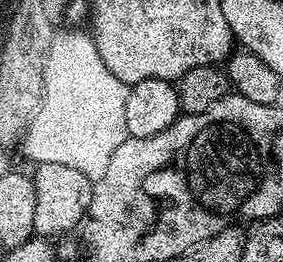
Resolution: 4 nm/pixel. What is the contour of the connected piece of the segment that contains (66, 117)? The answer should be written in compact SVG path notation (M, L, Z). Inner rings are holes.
M79 33L77 63L73 63L73 55L65 55L65 71L53 79L49 103L45 103L41 119L37 119L37 127L28 127L24 133L25 155L30 164L71 165L71 169L79 169L88 179L101 179L107 173L107 165L111 165L111 157L115 157L115 149L123 145L129 134L123 117L128 96L129 87L103 65L92 38Z

